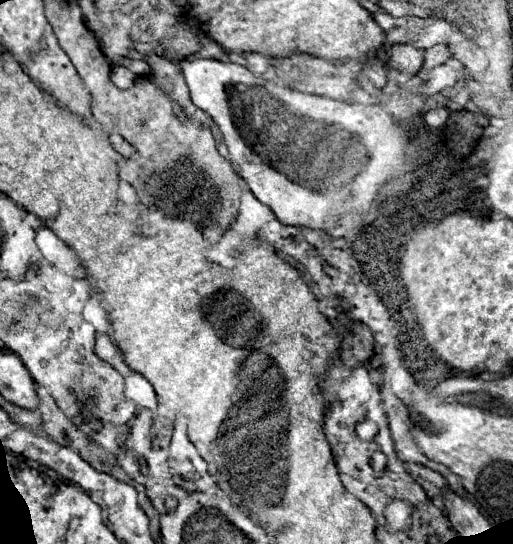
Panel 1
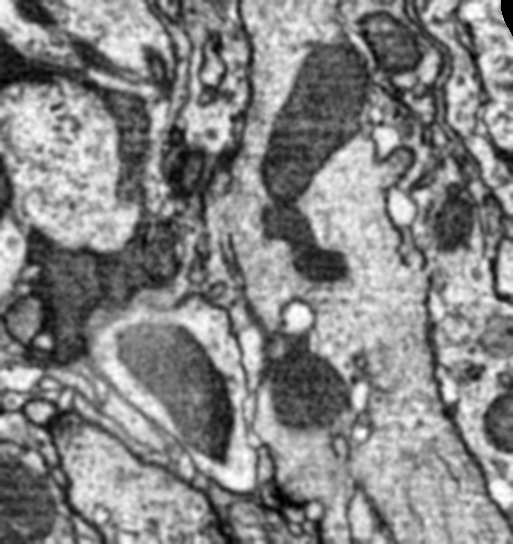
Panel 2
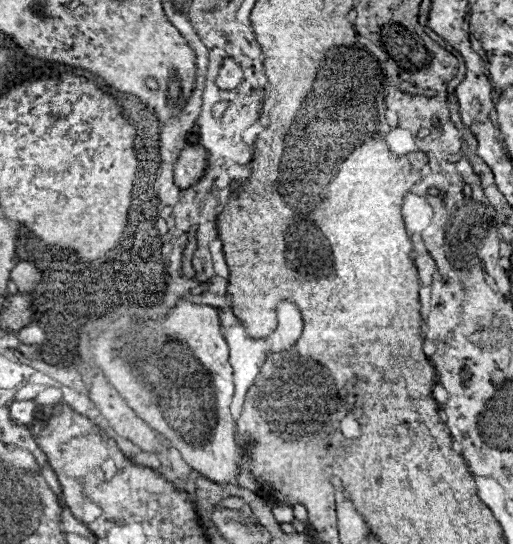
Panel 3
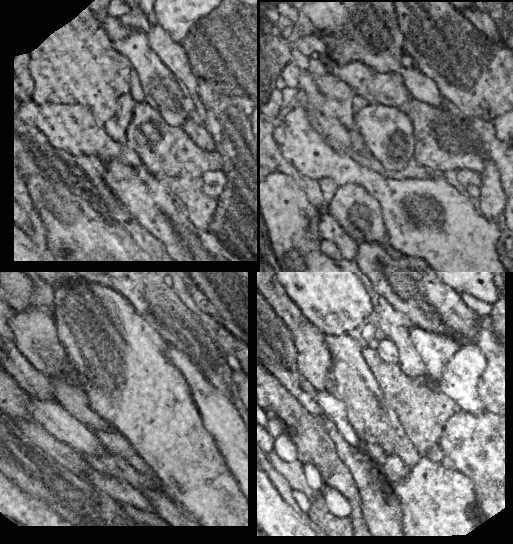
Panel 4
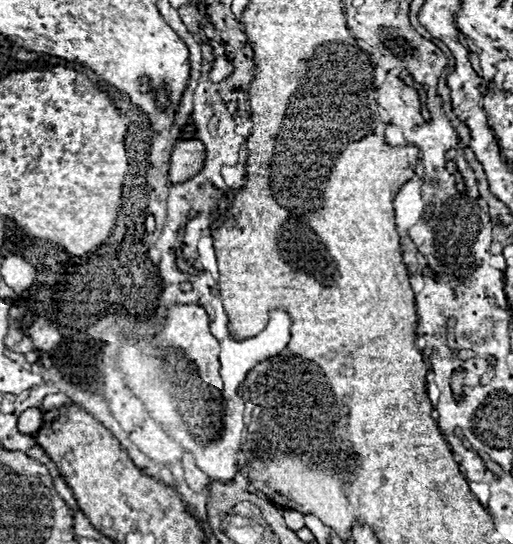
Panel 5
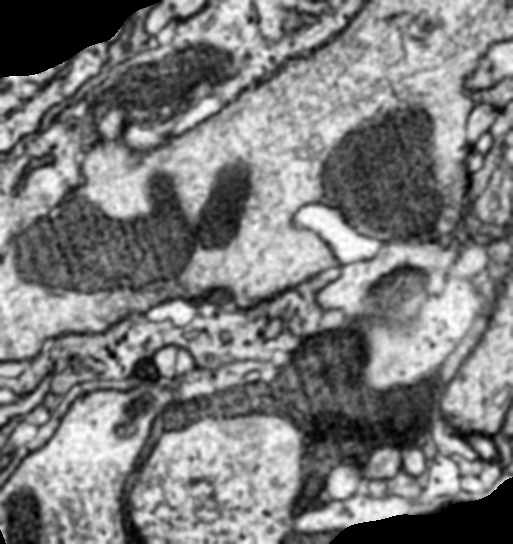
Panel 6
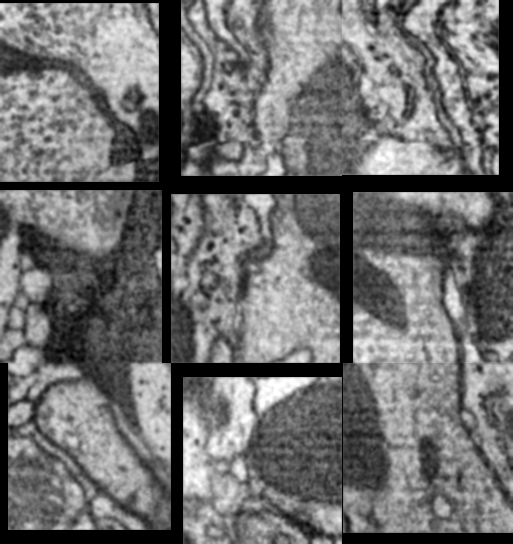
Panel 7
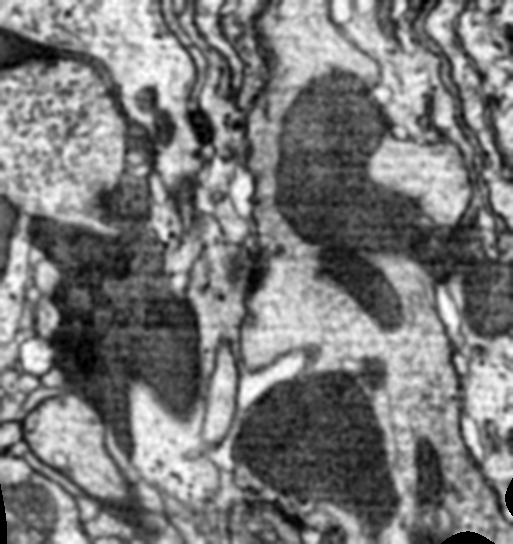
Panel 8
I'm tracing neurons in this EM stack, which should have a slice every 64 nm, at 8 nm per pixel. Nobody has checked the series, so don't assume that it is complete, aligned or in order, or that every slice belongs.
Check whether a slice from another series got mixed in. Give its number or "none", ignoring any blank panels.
4

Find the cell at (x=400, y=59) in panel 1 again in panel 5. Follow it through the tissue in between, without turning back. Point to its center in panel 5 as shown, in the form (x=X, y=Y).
(x=29, y=422)

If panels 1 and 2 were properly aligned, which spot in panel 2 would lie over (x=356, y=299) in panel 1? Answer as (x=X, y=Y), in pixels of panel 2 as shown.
(x=164, y=203)

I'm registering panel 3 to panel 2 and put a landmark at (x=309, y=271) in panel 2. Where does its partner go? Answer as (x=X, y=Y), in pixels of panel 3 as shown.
(x=296, y=267)

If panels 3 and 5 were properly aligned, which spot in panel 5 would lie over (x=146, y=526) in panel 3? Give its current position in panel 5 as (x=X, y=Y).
(x=156, y=531)

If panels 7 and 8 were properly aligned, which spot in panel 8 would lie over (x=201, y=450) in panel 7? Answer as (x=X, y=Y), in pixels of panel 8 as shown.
(x=188, y=439)

